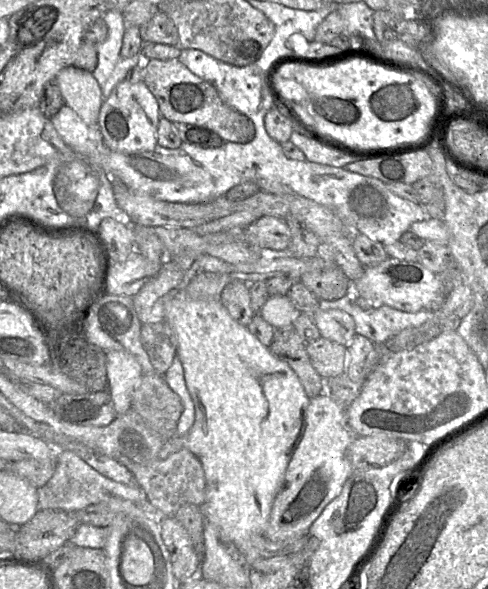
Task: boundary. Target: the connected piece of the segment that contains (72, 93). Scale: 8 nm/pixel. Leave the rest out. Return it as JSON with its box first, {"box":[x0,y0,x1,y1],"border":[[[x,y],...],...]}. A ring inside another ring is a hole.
{"box":[56,66,104,144],"border":[[[69,66],[58,73],[56,81],[65,105],[71,107],[88,125],[90,139],[104,144],[99,124],[104,99],[102,87],[93,74],[76,66]]]}

